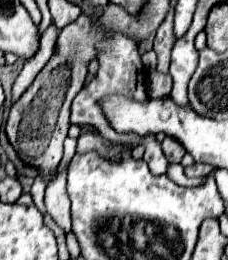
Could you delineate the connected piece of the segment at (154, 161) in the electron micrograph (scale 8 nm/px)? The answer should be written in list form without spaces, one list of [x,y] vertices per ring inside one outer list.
[[[114,34],[112,38],[108,38],[108,40],[104,40],[104,42],[98,42],[98,48],[100,48],[100,56],[98,56],[98,60],[100,60],[100,70],[98,70],[98,74],[96,74],[96,78],[90,82],[90,84],[86,84],[84,88],[82,88],[82,92],[74,98],[74,102],[72,102],[72,122],[74,124],[80,124],[80,126],[84,126],[84,124],[88,124],[88,126],[94,126],[94,128],[98,128],[100,132],[102,132],[102,136],[104,138],[108,138],[110,142],[122,142],[122,144],[132,144],[132,146],[136,146],[136,144],[142,144],[146,150],[144,150],[144,160],[148,162],[148,166],[150,166],[150,170],[154,172],[154,174],[166,174],[166,166],[168,166],[168,160],[164,158],[164,152],[162,152],[162,144],[158,142],[158,138],[154,136],[154,134],[144,134],[144,136],[136,136],[136,134],[120,134],[120,132],[116,132],[110,124],[108,124],[108,120],[106,120],[106,116],[104,116],[104,112],[102,112],[102,100],[106,98],[106,96],[124,96],[124,98],[130,98],[130,100],[138,100],[138,102],[148,102],[150,100],[150,96],[148,96],[148,86],[146,86],[146,68],[144,68],[144,64],[142,64],[142,60],[140,60],[140,54],[138,54],[138,48],[136,48],[136,44],[134,44],[134,40],[132,38],[128,38],[128,36],[122,36],[122,34]]]

